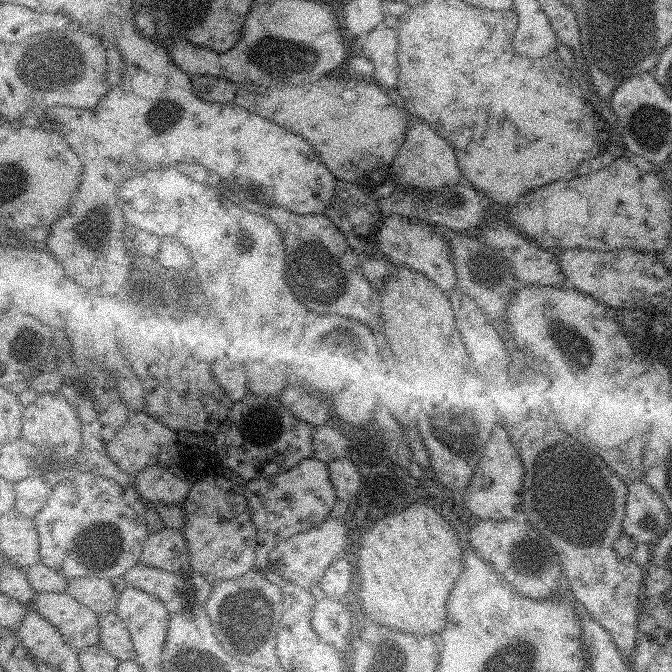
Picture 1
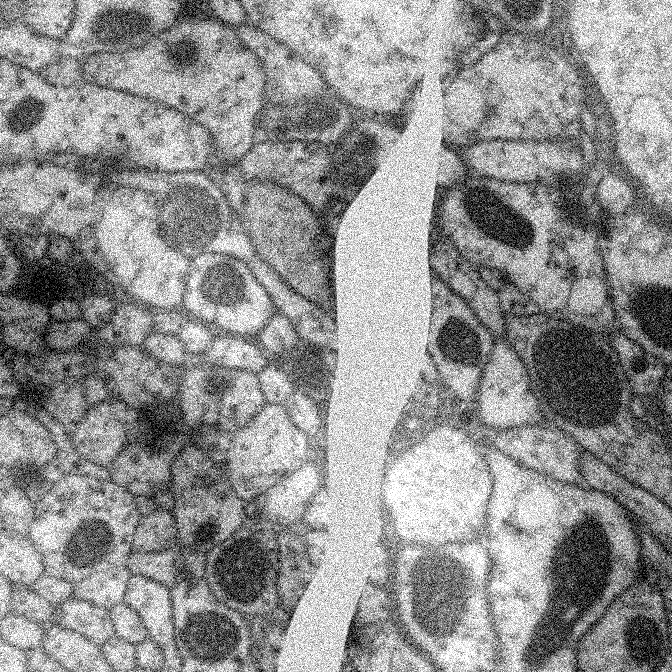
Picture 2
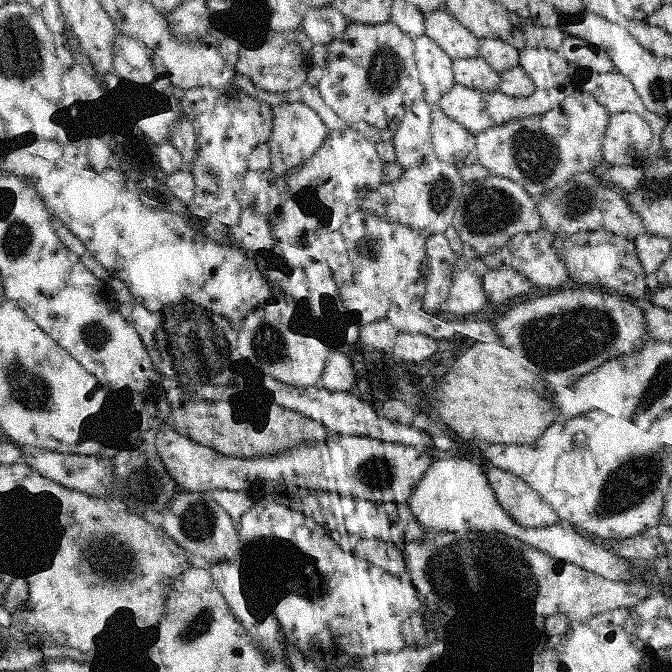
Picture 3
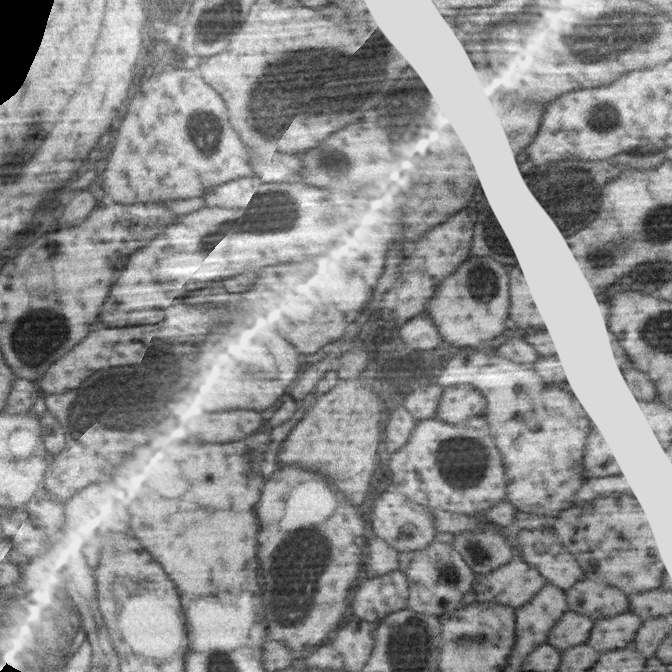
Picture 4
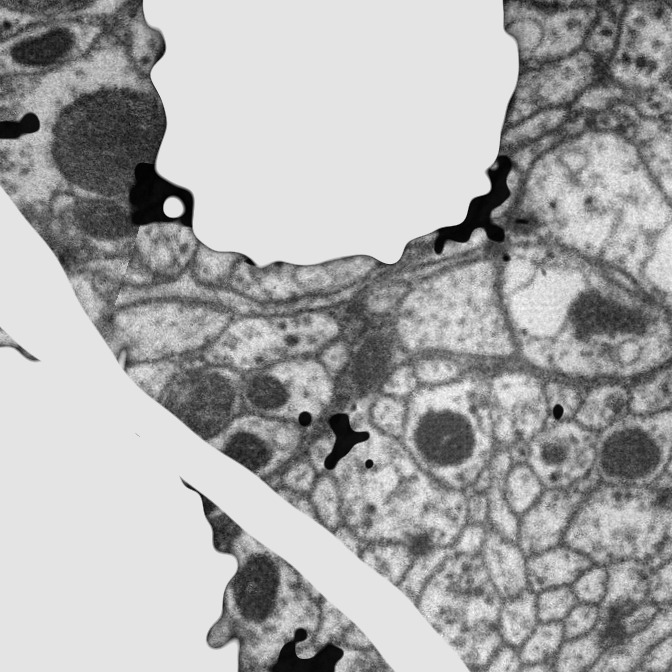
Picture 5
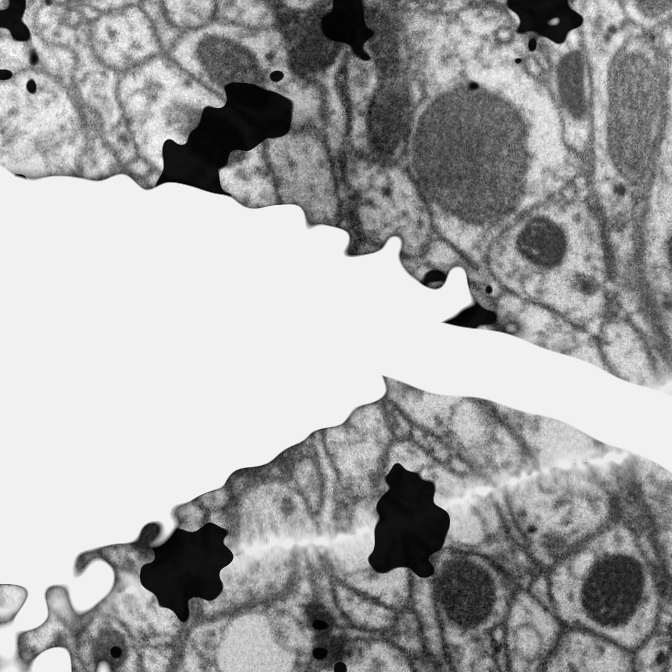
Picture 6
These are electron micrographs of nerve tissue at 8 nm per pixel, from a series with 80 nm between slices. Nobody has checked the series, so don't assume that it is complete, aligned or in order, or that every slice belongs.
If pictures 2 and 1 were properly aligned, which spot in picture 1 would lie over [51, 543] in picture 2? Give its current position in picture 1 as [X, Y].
[52, 533]

